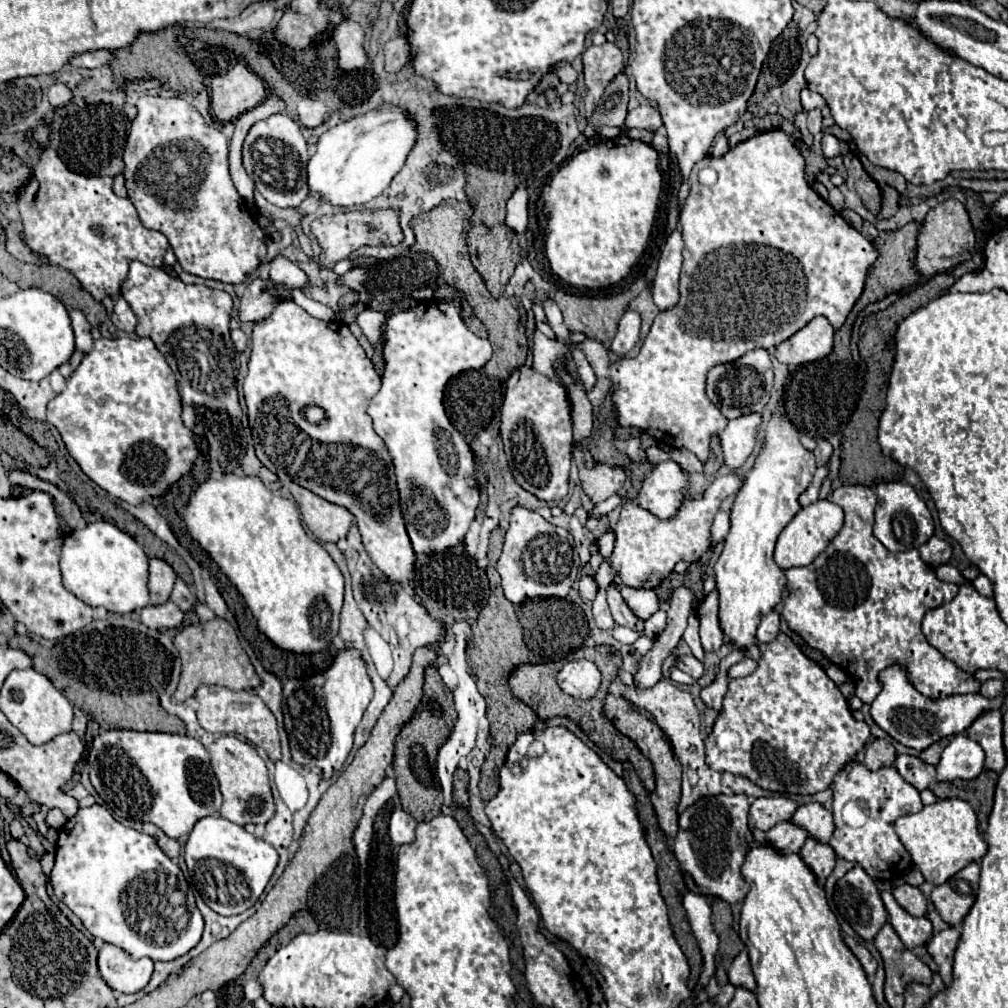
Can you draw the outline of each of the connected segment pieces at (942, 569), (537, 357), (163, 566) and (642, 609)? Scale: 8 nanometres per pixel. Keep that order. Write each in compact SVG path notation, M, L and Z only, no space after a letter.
M940 565L940 567L936 569L936 575L938 575L940 579L952 581L952 583L956 583L956 585L964 585L964 583L966 583L962 571L956 569L956 567L952 567L952 565Z
M540 331L534 333L534 371L542 373L542 375L548 375L552 379L558 379L558 373L554 369L554 359L560 353L568 355L568 349L562 343L550 341Z
M150 559L150 603L152 605L164 605L170 599L172 587L176 581L176 573L172 567L162 559Z
M616 579L616 583L618 583L618 589L620 589L624 601L634 611L636 617L640 617L640 619L646 621L646 619L650 619L658 611L658 597L656 597L654 591L624 587L624 583L620 583L618 579Z

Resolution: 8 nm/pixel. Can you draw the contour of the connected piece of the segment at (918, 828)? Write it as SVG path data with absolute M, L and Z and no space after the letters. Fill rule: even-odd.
M942 799L934 805L926 805L920 813L900 817L894 823L896 835L904 843L906 851L912 855L914 865L922 871L924 879L932 885L946 883L952 875L956 875L966 865L980 861L988 843L978 831L978 821L974 809L962 799Z

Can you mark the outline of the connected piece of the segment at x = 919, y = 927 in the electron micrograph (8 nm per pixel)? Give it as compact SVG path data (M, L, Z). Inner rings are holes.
M888 889L880 891L880 897L882 897L884 905L886 905L886 911L890 915L892 927L896 929L898 937L902 939L902 943L908 949L914 949L916 945L924 945L930 939L932 925L930 925L930 921L926 917L912 917L912 915L908 915L908 911L904 911L896 903L892 891L888 891Z

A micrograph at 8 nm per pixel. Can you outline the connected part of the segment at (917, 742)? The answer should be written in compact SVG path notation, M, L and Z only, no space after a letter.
M898 665L884 669L880 673L880 681L882 681L882 691L874 699L872 709L870 709L872 719L892 739L896 739L898 743L912 747L916 751L924 751L932 743L938 743L944 737L950 737L950 735L956 735L956 733L966 733L968 727L972 725L972 719L976 719L976 715L982 715L984 711L1000 709L1004 705L1004 693L1000 693L994 699L988 699L980 693L954 695L954 697L946 697L946 699L940 699L940 701L928 699L908 683L906 671L900 669Z

